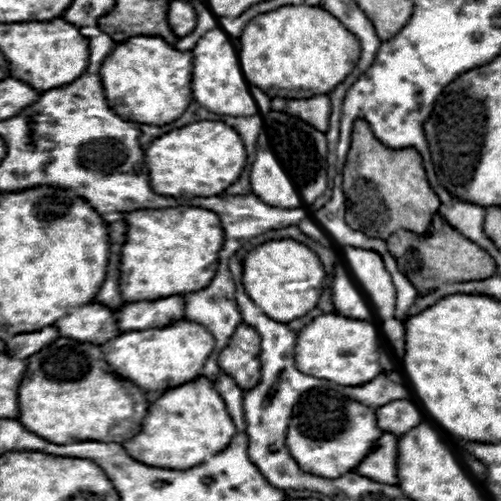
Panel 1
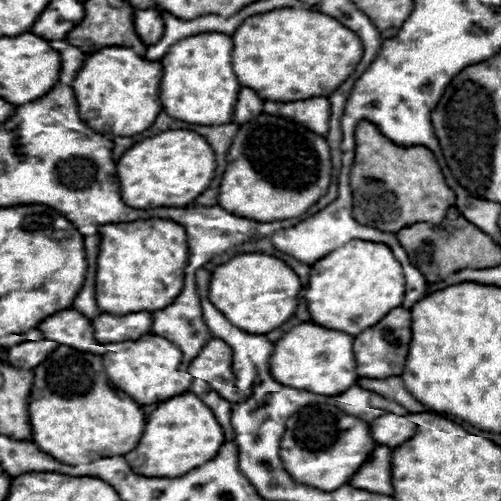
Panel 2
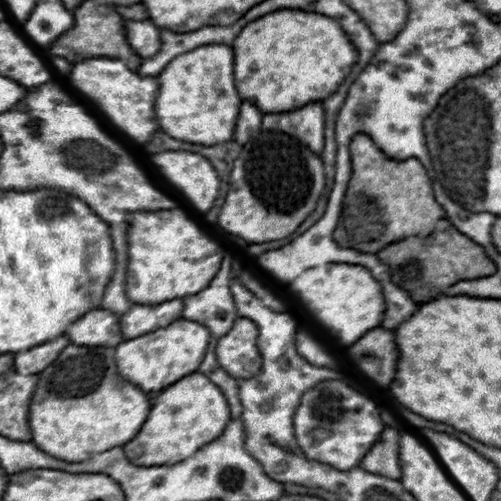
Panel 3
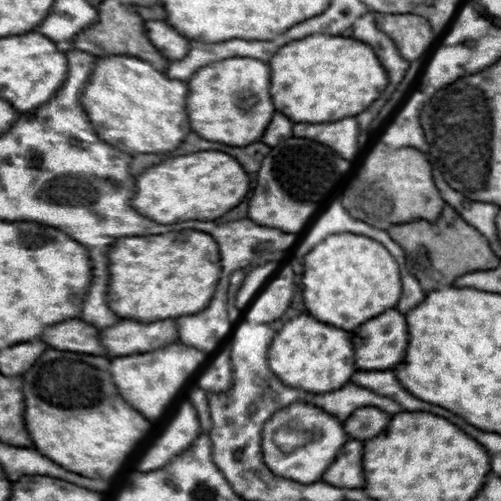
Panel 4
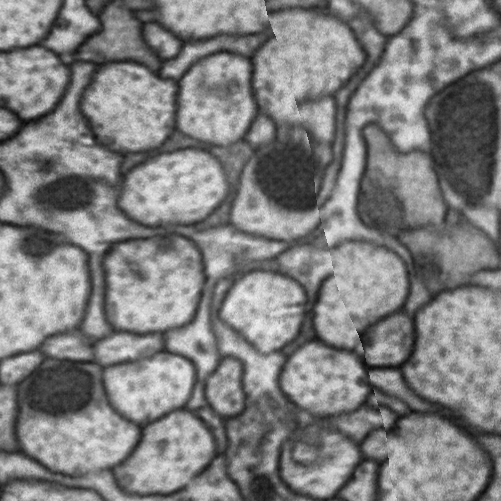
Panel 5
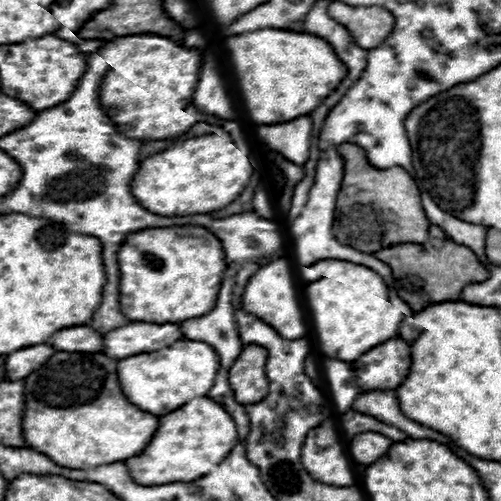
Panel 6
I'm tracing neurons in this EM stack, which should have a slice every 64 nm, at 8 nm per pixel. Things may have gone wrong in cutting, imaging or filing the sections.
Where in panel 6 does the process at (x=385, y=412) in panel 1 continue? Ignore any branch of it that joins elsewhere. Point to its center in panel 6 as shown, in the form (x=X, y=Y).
(x=368, y=448)

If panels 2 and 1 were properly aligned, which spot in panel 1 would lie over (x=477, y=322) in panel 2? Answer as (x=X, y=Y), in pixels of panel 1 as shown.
(x=471, y=341)

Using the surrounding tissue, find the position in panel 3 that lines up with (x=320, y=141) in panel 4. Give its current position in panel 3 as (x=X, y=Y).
(x=289, y=140)

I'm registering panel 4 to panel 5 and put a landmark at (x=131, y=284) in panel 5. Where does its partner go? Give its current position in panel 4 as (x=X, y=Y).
(x=137, y=275)

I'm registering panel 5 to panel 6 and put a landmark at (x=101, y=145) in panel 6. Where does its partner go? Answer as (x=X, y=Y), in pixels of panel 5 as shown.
(x=83, y=158)

